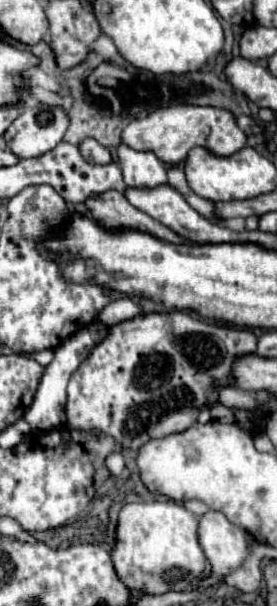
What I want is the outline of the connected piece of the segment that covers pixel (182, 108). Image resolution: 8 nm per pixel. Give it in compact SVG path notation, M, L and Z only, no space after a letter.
M176 105L158 109L146 119L132 121L122 131L122 143L130 145L130 149L150 149L162 163L176 167L186 161L186 153L190 153L194 145L206 145L210 153L218 153L218 157L230 157L230 153L236 153L244 147L246 133L236 127L234 115L230 111L222 111L216 107Z

